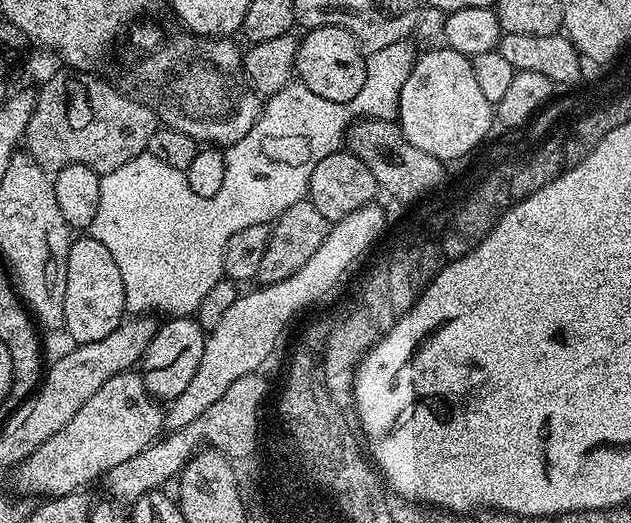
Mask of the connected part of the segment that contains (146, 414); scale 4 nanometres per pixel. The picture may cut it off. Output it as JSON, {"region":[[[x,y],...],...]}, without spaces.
{"region":[[[136,372],[120,373],[107,379],[107,383],[103,383],[103,387],[99,387],[99,391],[95,391],[95,395],[91,395],[75,415],[71,415],[63,431],[55,431],[47,443],[40,445],[17,466],[17,485],[31,493],[45,493],[56,485],[84,490],[88,481],[97,476],[98,480],[111,467],[119,467],[119,463],[139,455],[162,433],[162,406],[145,390],[144,381]]]}

